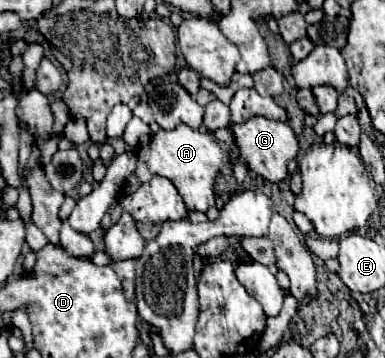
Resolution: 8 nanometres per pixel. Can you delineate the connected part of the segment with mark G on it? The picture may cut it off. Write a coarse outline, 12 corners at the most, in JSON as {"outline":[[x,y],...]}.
{"outline":[[255,116],[231,124],[249,170],[287,178],[299,150],[287,122]]}

